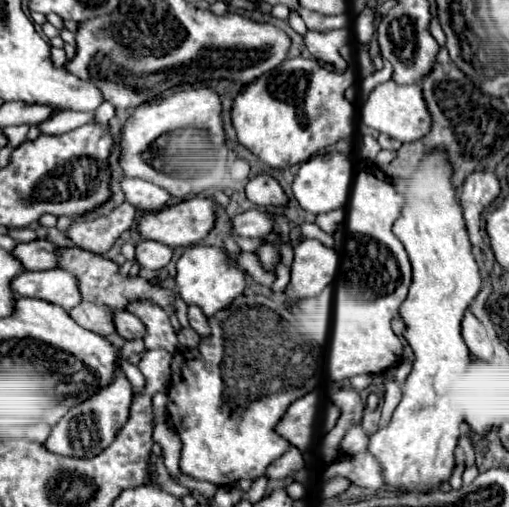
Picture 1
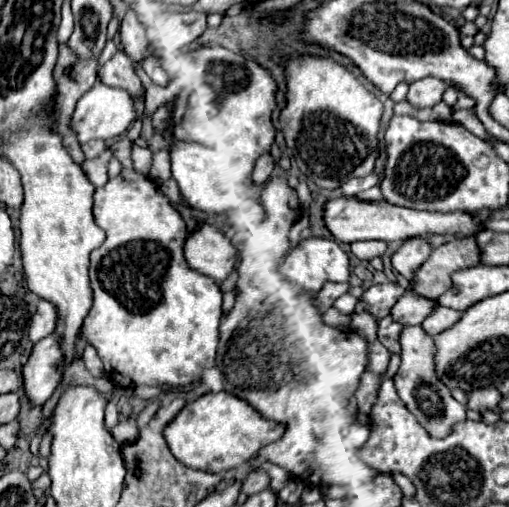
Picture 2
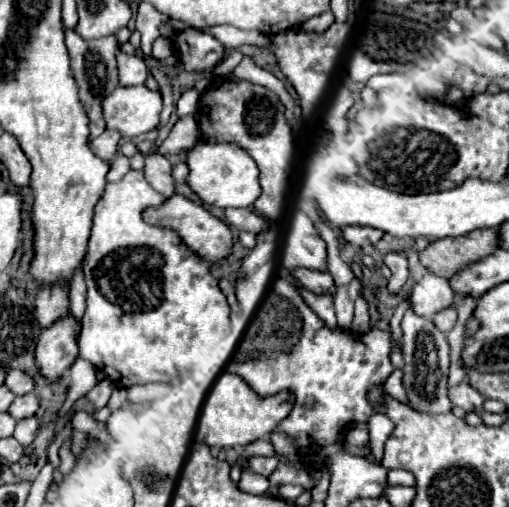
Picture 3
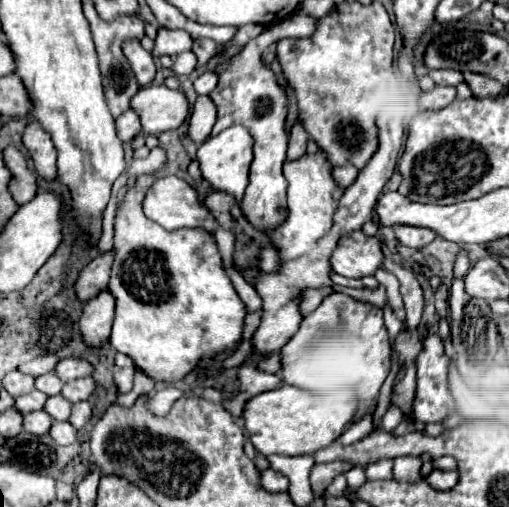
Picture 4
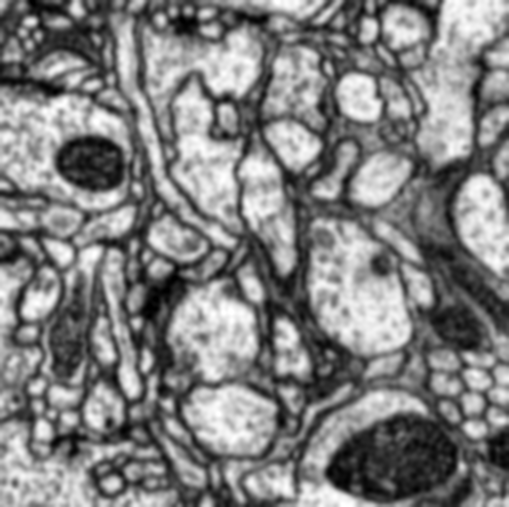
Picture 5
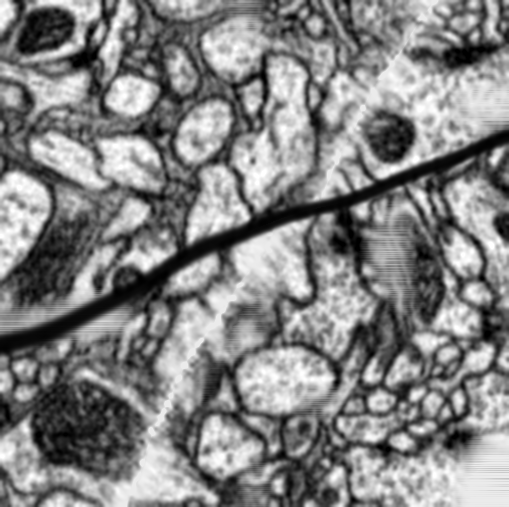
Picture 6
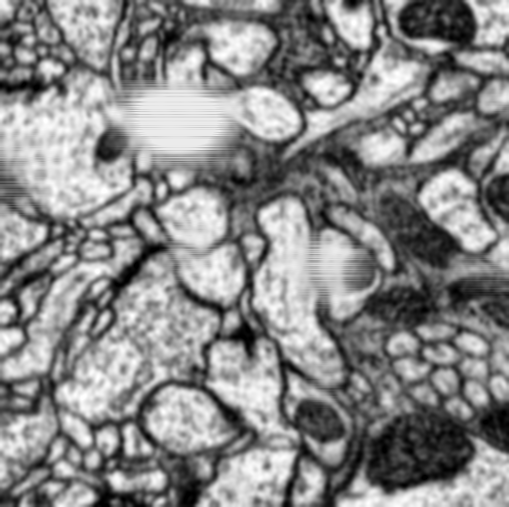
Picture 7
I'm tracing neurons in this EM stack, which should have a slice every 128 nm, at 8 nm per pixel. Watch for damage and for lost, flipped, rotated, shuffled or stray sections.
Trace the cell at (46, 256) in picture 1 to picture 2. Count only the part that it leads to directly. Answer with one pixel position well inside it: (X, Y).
(500, 249)

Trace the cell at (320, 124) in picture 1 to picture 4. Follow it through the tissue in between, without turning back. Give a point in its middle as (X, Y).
(246, 95)

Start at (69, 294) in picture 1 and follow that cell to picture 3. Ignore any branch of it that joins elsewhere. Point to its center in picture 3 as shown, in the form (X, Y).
(506, 265)

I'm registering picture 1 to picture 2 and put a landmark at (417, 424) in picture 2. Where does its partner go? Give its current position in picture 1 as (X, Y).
(101, 436)

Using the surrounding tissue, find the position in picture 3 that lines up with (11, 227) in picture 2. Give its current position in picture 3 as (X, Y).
(12, 226)

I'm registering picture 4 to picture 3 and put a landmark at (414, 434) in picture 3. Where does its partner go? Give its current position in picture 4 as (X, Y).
(460, 429)

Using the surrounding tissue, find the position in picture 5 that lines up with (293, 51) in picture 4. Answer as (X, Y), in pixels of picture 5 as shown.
(239, 55)

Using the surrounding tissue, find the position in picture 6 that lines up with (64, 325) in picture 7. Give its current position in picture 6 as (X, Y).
(423, 283)

